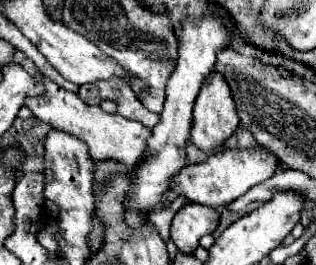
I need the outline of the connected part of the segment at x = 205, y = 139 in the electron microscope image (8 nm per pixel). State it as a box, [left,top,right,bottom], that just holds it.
[192,72,240,150]

